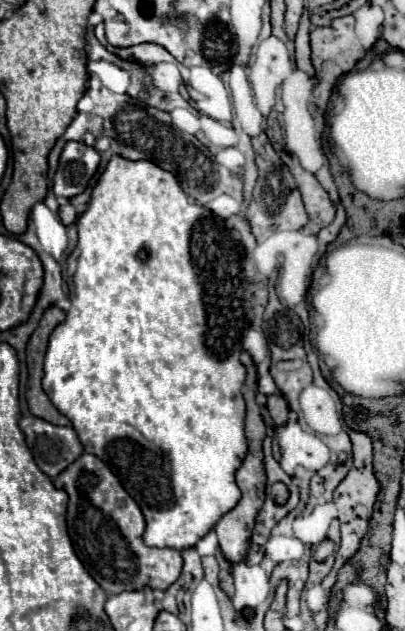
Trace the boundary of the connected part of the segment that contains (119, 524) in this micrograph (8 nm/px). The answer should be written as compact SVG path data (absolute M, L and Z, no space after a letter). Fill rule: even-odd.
M84 452L82 458L78 458L74 464L70 464L70 468L66 468L66 472L62 472L54 480L54 486L64 488L70 496L66 522L68 522L68 534L72 538L74 552L80 558L80 562L86 566L88 574L102 586L102 590L106 594L112 596L112 594L120 594L124 590L134 592L134 590L144 590L144 588L168 590L168 586L178 580L182 566L184 566L182 554L172 548L150 548L144 544L142 534L146 530L146 520L144 520L138 504L122 488L120 480L112 474L112 470L102 460L98 460L94 454Z

